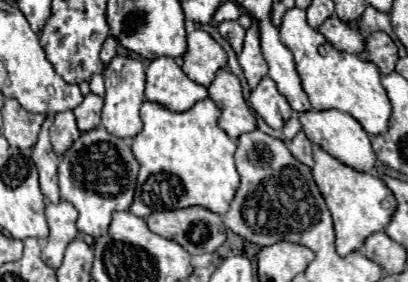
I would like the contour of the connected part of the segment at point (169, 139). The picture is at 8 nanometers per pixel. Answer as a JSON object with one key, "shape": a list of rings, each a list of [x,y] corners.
{"shape":[[[210,97],[186,111],[172,111],[160,103],[144,101],[140,107],[142,131],[132,139],[132,153],[140,163],[136,193],[130,205],[134,215],[148,217],[152,211],[190,205],[206,207],[218,215],[228,211],[240,177],[234,167],[236,141],[218,127],[218,115],[220,111]]]}

